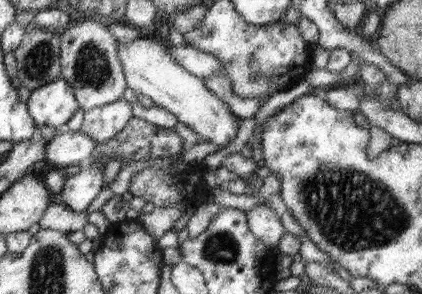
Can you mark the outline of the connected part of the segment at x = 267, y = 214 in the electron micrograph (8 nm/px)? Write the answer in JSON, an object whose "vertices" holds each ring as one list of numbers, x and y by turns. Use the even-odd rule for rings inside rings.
{"vertices":[[258,204,245,214,250,231,275,250,280,243,281,235,286,233,280,222,280,213,274,212,265,204]]}

